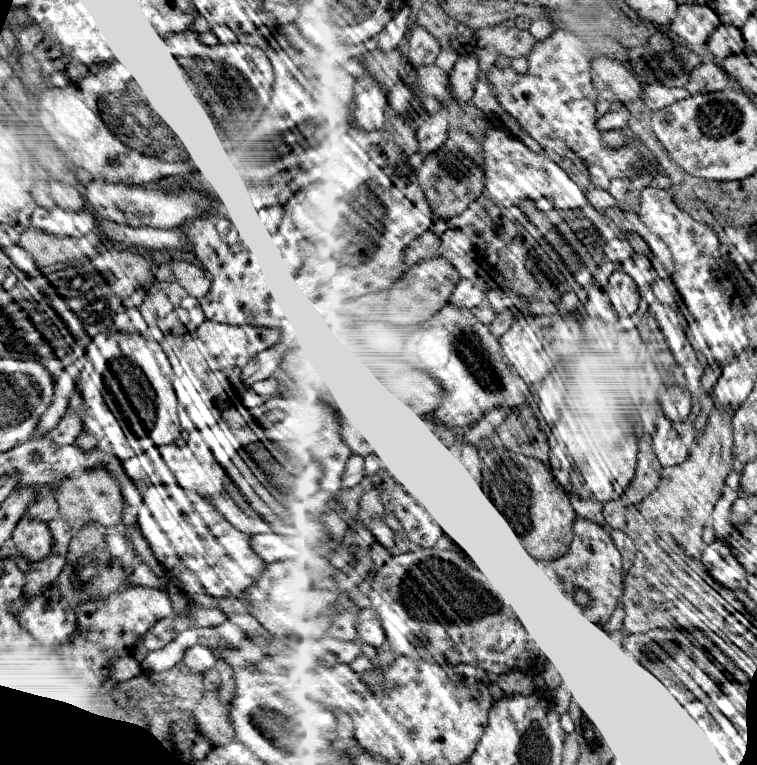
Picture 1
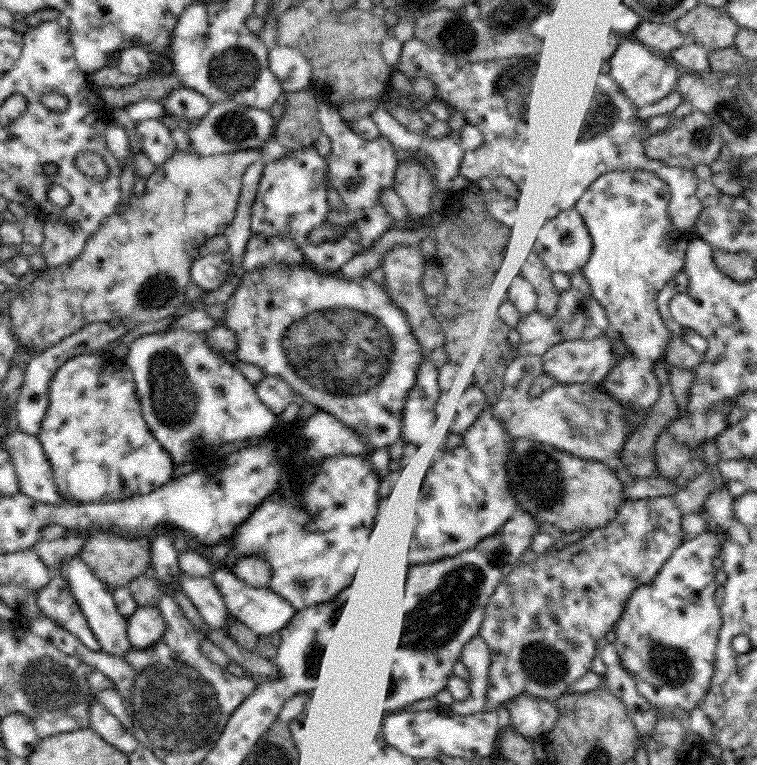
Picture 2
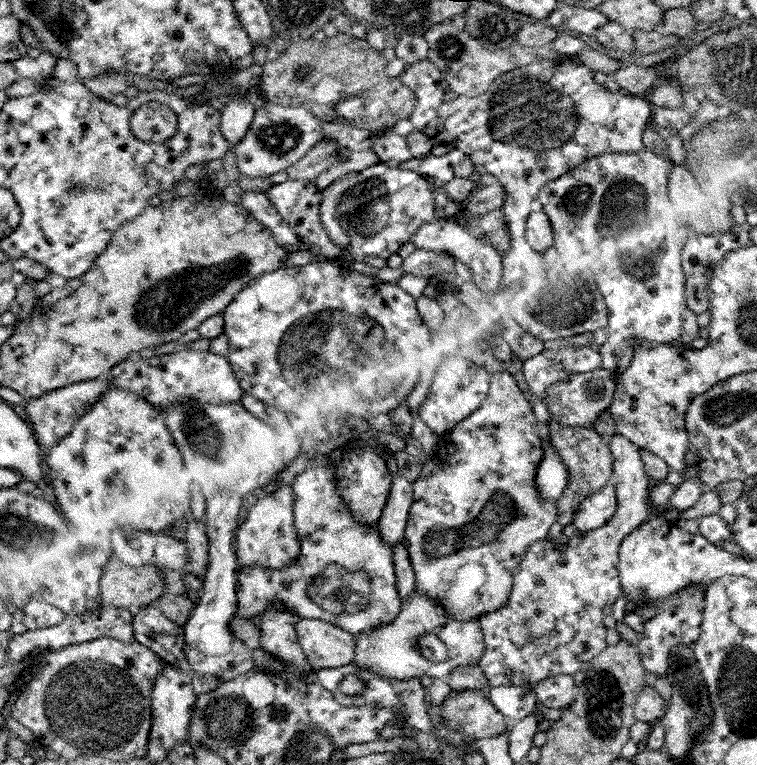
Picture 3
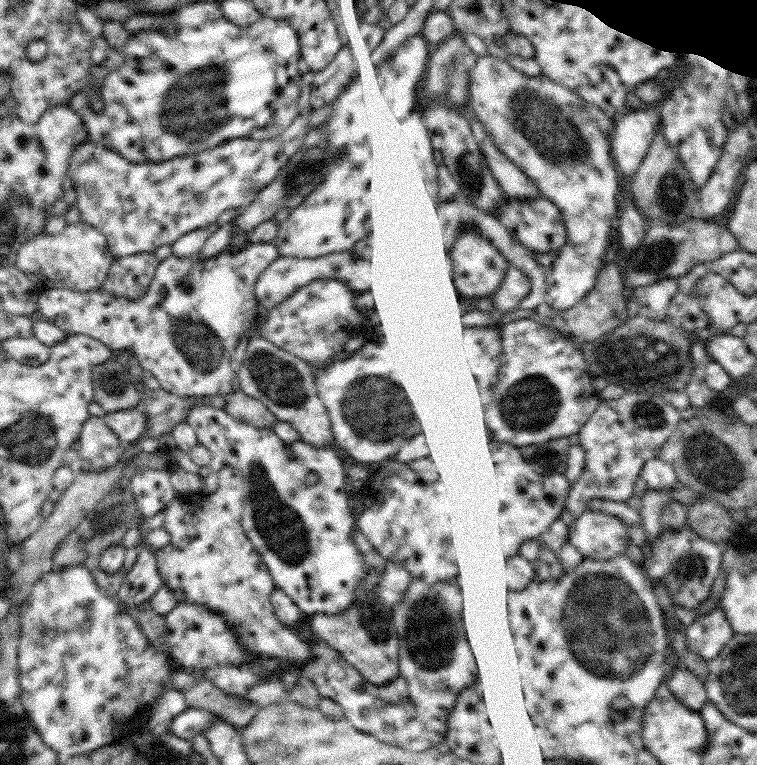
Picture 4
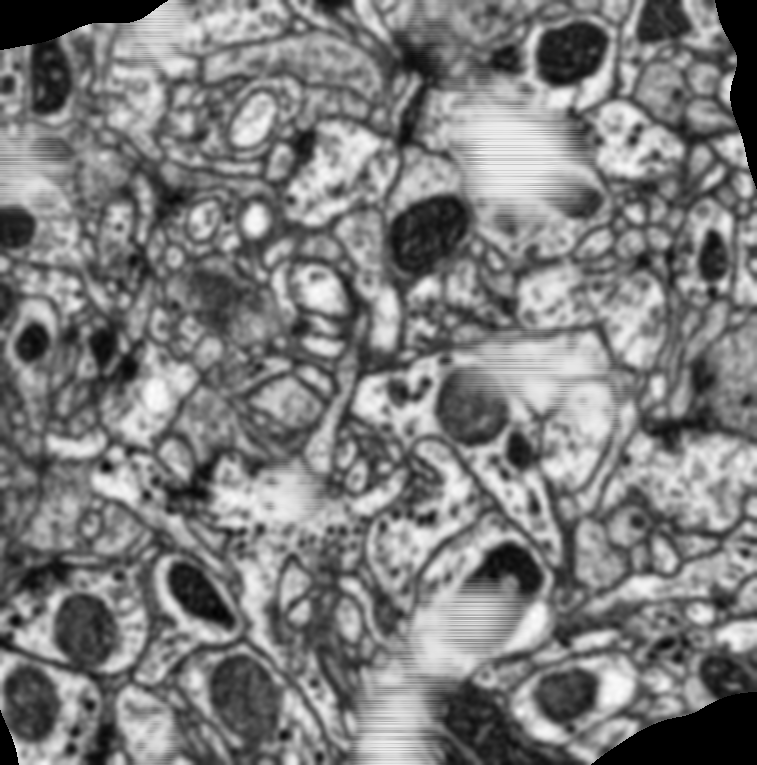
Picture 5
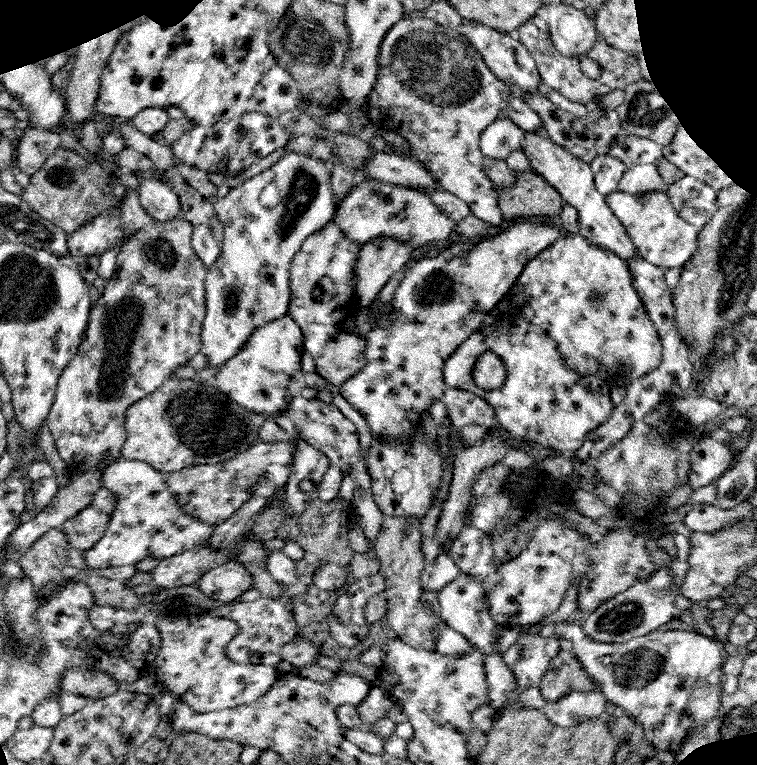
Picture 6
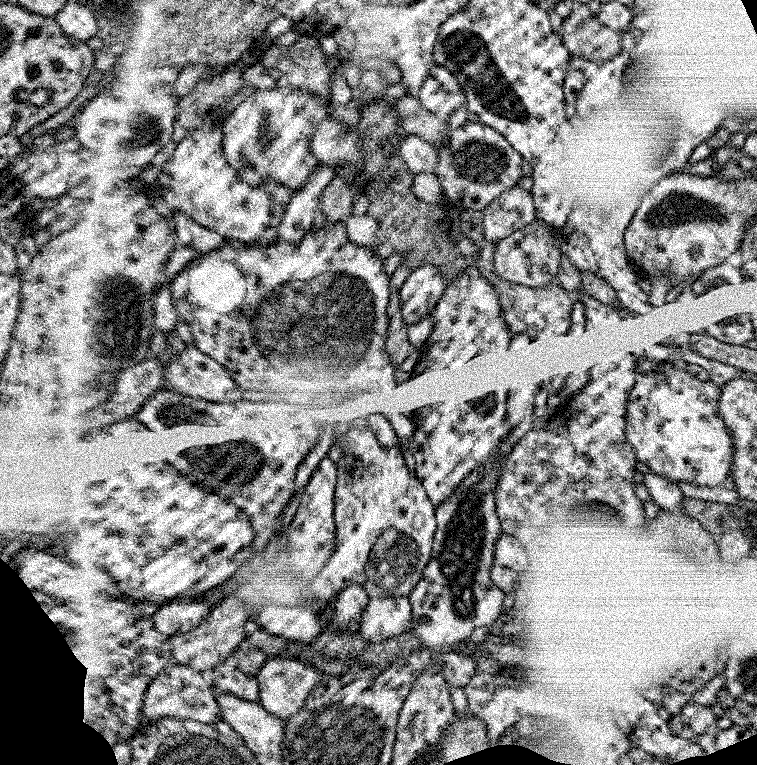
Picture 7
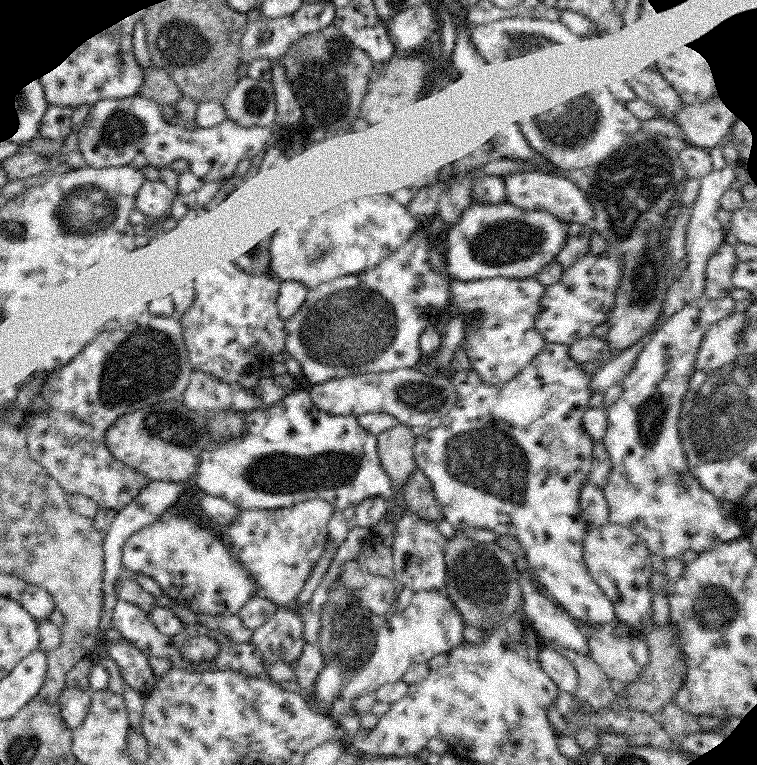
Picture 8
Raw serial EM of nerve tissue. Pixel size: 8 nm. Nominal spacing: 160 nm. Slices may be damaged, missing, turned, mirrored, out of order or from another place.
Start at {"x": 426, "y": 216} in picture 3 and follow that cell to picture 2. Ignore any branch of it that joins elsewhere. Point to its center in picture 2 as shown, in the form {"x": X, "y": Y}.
{"x": 359, "y": 169}

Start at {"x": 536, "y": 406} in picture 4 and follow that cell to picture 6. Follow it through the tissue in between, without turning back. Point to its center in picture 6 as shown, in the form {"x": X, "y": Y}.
{"x": 371, "y": 209}

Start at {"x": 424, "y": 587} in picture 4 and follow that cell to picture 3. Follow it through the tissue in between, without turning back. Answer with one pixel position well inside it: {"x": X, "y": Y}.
{"x": 552, "y": 627}

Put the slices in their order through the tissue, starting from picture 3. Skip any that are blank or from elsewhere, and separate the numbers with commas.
3, 7, 2, 6, 5, 1, 8, 4

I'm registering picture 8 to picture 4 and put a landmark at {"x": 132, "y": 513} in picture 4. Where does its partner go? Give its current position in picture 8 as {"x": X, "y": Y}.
{"x": 339, "y": 631}

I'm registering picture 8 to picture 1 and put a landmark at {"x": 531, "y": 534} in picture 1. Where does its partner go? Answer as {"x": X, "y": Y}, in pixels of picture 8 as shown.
{"x": 143, "y": 426}

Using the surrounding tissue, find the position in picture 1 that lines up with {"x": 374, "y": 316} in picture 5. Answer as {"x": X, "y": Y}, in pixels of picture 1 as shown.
{"x": 466, "y": 395}

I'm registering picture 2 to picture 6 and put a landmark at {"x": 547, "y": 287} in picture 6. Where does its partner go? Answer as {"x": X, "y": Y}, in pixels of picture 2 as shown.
{"x": 137, "y": 462}

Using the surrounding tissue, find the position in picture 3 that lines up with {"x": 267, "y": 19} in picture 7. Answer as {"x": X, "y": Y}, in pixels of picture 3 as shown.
{"x": 406, "y": 104}

